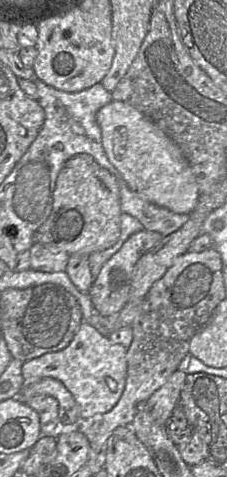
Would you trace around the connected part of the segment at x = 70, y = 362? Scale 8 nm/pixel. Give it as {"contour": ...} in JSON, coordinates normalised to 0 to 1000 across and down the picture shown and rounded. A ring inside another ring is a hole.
{"contour":[[[366,673],[286,730],[106,759],[97,790],[110,803],[203,790],[273,801],[344,851],[344,881],[361,881],[485,862],[524,841],[555,807],[555,740],[555,727],[493,717],[476,704]]]}

